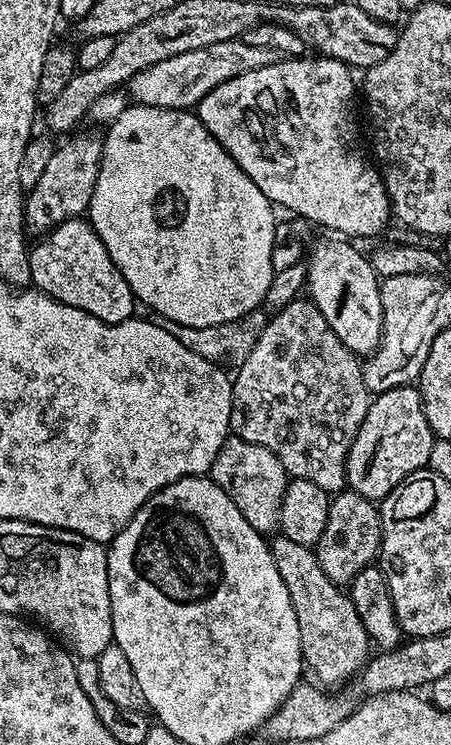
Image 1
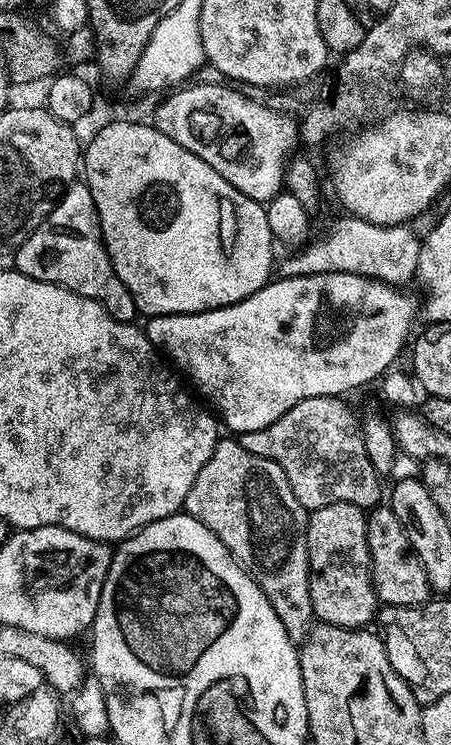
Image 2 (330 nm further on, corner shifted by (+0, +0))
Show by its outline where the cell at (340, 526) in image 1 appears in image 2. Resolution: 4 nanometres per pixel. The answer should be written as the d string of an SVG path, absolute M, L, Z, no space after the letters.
M376 506L366 516L368 535L368 564L372 588L377 601L385 605L423 604L429 599L430 589L420 559L408 544L408 536L391 506Z

